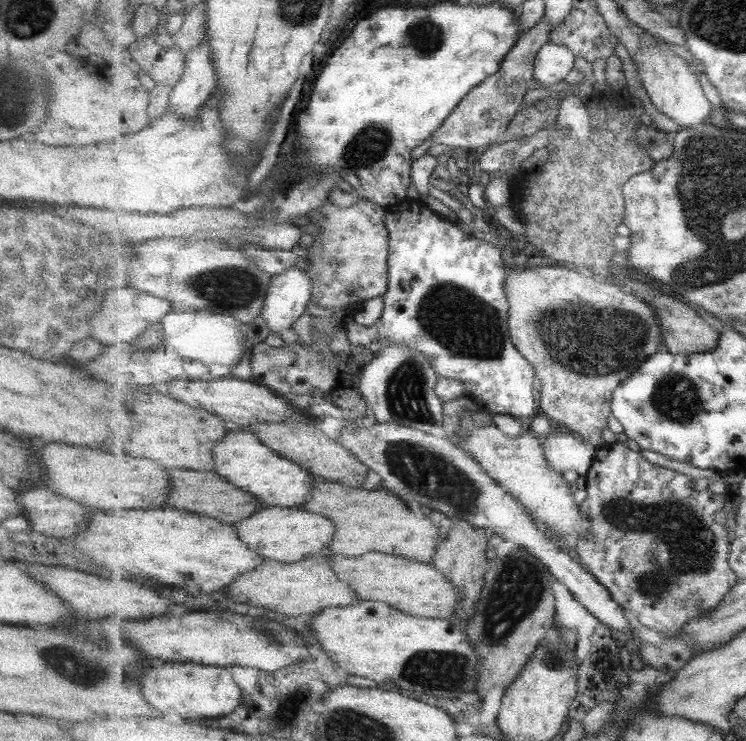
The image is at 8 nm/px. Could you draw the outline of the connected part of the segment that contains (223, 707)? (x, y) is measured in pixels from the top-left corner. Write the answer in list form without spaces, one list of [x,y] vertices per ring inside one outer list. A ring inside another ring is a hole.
[[[169,662],[161,668],[149,668],[143,676],[144,699],[159,712],[177,712],[183,718],[221,718],[233,716],[235,708],[243,703],[241,688],[225,667],[199,666],[192,662]]]

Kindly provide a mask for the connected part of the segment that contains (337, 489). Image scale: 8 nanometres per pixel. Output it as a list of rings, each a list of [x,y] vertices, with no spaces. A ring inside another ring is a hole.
[[[318,477],[312,485],[312,499],[299,507],[326,516],[334,522],[336,531],[333,534],[332,542],[327,546],[329,554],[359,557],[365,552],[379,552],[395,557],[404,557],[405,559],[415,559],[421,563],[431,563],[431,560],[435,560],[440,543],[437,540],[439,528],[429,520],[425,511],[421,517],[415,515],[401,498],[381,486],[371,490],[351,488],[340,483],[330,483],[323,477]]]

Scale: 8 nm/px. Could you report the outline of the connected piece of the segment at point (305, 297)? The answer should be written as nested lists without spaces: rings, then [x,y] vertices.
[[[291,267],[273,277],[265,308],[260,314],[270,334],[280,335],[284,330],[293,328],[293,324],[307,310],[313,296],[311,290],[313,281],[309,277],[309,270]]]

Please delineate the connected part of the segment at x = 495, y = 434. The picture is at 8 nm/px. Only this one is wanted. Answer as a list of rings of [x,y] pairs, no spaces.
[[[486,424],[475,430],[468,430],[458,425],[456,434],[462,443],[457,445],[465,449],[477,462],[484,466],[484,469],[494,478],[497,479],[513,496],[517,497],[527,507],[527,510],[534,516],[536,521],[549,527],[560,538],[558,542],[576,546],[578,538],[588,535],[588,520],[580,511],[580,506],[573,498],[573,491],[565,485],[561,472],[553,470],[547,462],[544,453],[544,439],[537,436],[529,428],[526,427],[524,434],[519,438],[509,438],[499,427]]]

